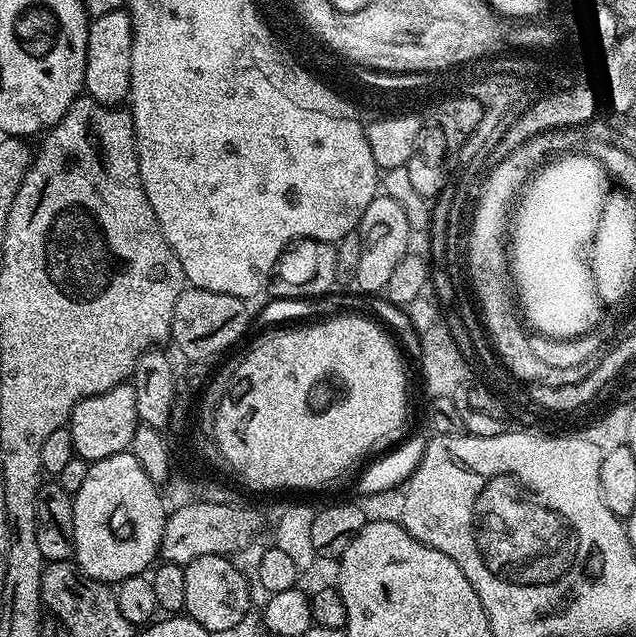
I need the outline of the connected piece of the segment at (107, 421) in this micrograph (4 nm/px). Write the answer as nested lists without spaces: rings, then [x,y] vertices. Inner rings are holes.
[[[124,382],[101,394],[93,394],[77,402],[71,411],[69,427],[75,455],[82,460],[94,462],[118,452],[126,452],[131,447],[133,434],[139,429],[140,423],[134,383]]]

